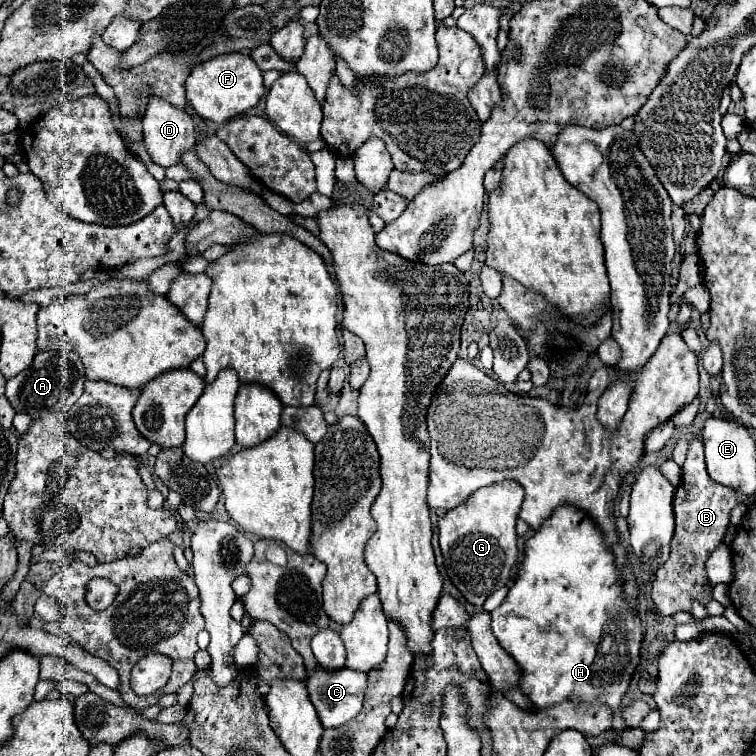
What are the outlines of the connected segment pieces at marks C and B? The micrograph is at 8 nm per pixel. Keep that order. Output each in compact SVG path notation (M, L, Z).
M317 664L317 668L307 676L305 680L311 704L315 706L319 720L323 724L323 728L335 728L341 726L345 722L349 722L351 718L355 718L361 710L363 704L363 696L367 690L367 674L363 672L355 672L349 668L341 668L341 670L327 670L325 666Z
M699 436L691 438L691 446L687 452L687 460L683 464L681 488L675 494L675 534L671 540L671 556L669 560L657 570L651 582L651 596L657 604L659 616L677 614L681 610L689 612L691 600L699 600L705 604L711 596L711 584L707 582L705 574L705 560L709 552L723 540L727 526L729 526L729 512L739 504L735 492L731 488L719 486L711 482L711 476L705 470L703 458L703 442Z

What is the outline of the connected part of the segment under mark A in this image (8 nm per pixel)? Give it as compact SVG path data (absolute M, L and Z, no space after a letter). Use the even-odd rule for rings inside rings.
M45 350L37 352L33 364L27 370L7 380L5 396L9 398L15 412L27 412L33 418L41 418L51 412L67 412L83 394L83 384L85 384L85 370L75 352Z

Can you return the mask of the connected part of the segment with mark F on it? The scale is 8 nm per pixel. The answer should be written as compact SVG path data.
M239 52L221 54L207 62L197 64L187 76L185 90L187 90L187 102L191 104L191 108L201 118L211 120L215 124L223 124L229 118L247 112L249 108L257 106L257 102L265 96L263 72L259 70L259 66L251 56L239 54Z

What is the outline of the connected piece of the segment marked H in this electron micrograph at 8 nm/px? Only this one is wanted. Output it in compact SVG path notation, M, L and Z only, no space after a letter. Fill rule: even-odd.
M559 506L553 512L553 516L527 540L527 544L525 544L525 558L523 558L523 562L519 566L517 580L515 580L513 588L509 590L507 598L503 600L503 604L491 612L491 618L493 618L493 634L495 634L495 638L499 640L503 650L519 666L519 672L521 672L519 674L519 688L529 698L529 702L533 704L533 708L537 712L545 710L549 706L555 706L559 702L565 702L565 700L571 700L571 702L577 702L577 704L579 702L605 704L605 706L611 708L613 714L621 708L621 698L627 692L629 682L631 682L631 678L633 678L633 674L635 674L635 670L639 666L639 648L641 648L641 640L643 640L643 626L641 626L639 614L635 614L627 606L623 596L621 596L621 578L617 576L617 570L615 570L615 564L613 564L613 556L611 556L609 548L603 542L601 530L585 514L581 514L577 508L573 508L573 506Z

